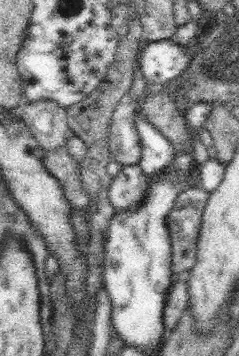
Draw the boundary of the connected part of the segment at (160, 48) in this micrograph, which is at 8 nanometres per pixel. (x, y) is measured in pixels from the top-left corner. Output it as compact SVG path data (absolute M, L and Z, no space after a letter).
M170 39L147 43L139 57L139 66L151 87L175 79L190 64L188 53Z

